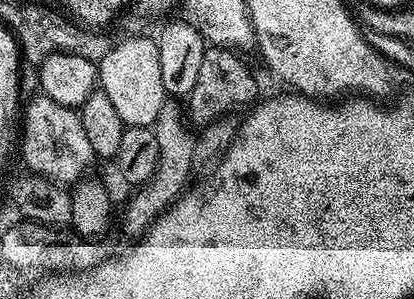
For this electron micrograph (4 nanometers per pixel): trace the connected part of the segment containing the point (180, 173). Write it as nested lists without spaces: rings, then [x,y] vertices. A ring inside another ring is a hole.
[[[165,103],[164,109],[158,114],[154,125],[160,151],[158,166],[154,170],[152,179],[139,185],[133,191],[136,193],[129,198],[128,205],[124,208],[124,232],[128,236],[132,236],[131,238],[143,236],[152,223],[163,212],[166,212],[170,205],[175,204],[176,199],[189,187],[190,181],[193,179],[193,177],[191,178],[192,164],[194,165],[196,160],[194,136],[188,133],[189,125],[182,115],[181,109],[179,112],[172,104],[175,103]]]

